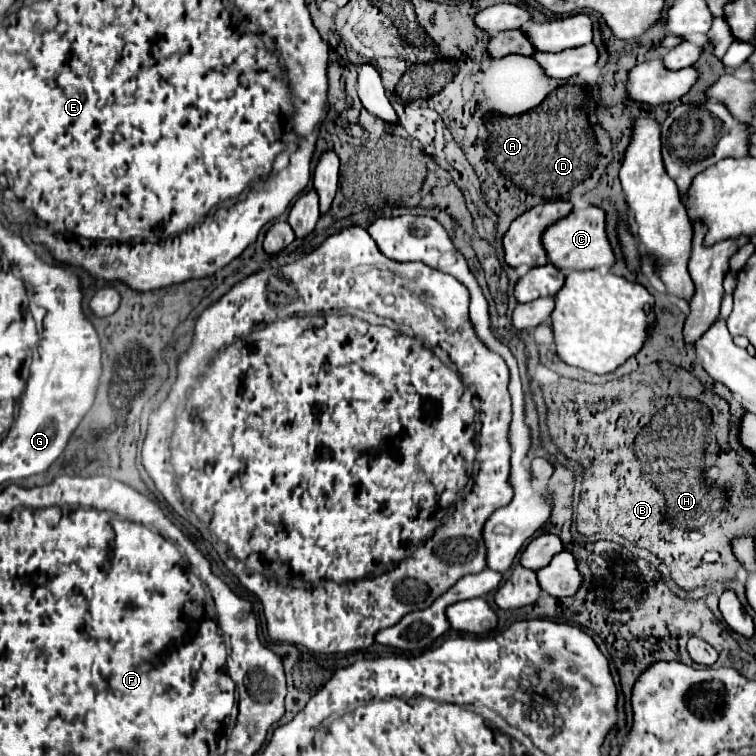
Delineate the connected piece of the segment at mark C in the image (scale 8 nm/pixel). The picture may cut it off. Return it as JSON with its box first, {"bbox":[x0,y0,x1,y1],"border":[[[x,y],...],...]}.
{"bbox":[542,206,614,270],"border":[[[588,206],[584,210],[572,210],[568,216],[550,224],[542,236],[548,262],[558,270],[588,270],[588,268],[610,268],[614,264],[612,248],[604,232],[604,210]]]}

